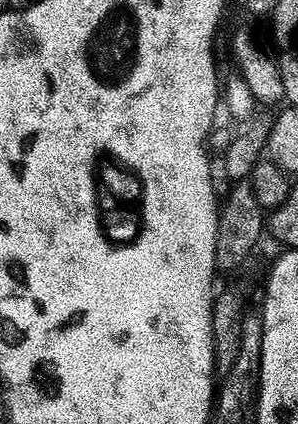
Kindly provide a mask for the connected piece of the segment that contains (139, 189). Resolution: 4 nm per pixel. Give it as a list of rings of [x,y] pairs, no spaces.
[[[101,153],[90,161],[90,197],[94,197],[94,229],[110,249],[134,249],[146,233],[146,177],[126,157]]]

